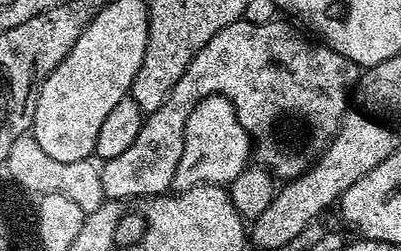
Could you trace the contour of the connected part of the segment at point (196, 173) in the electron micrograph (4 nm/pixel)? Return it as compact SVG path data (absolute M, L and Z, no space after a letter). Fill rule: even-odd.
M221 92L206 96L193 108L185 124L184 151L181 152L171 188L175 192L191 190L204 185L229 186L240 171L252 161L252 138L240 123L233 103Z

